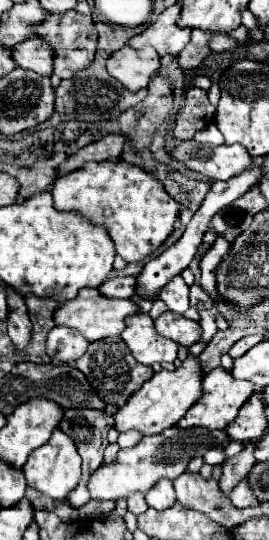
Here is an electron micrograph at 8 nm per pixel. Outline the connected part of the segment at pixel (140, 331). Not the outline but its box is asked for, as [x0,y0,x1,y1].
[121,314,179,366]

